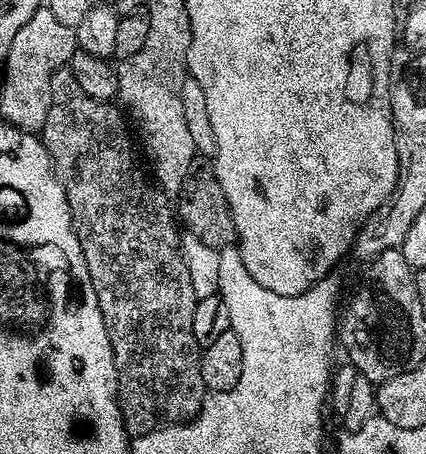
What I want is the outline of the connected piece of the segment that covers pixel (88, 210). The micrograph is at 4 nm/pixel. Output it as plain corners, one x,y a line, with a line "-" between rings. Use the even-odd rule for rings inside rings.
61,65
50,77
50,113
46,113
42,138
44,148
52,162
54,173
66,193
66,201
70,205
72,224
76,230
78,241
82,245
84,260
90,273
90,281
94,285
94,293
98,297
98,305
102,309
102,321
106,325
106,333
110,337
112,356
116,366
116,397
120,400
120,412
124,418
124,428
129,436
145,435
174,423
187,423
196,418
200,406
204,403
206,388
202,381
200,353
202,344
194,337
194,309
192,304
192,287
188,287
188,271
184,271
184,263
180,263
180,255
176,255
176,235
172,235
172,226
178,222
174,207
168,204
169,196
155,182
150,181
136,168
136,157
132,153
132,141
128,133
129,124
126,115
115,102
103,103
94,97
86,97
82,93
82,85
74,77
71,66

